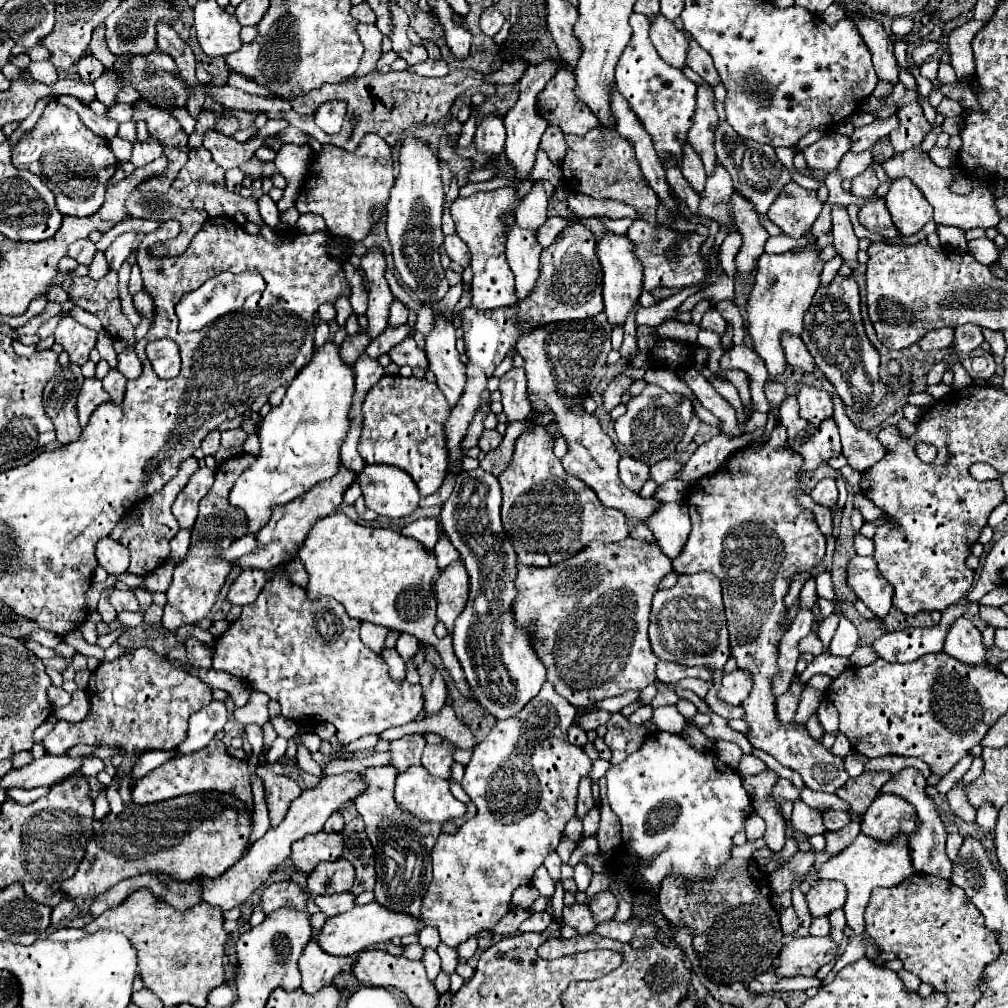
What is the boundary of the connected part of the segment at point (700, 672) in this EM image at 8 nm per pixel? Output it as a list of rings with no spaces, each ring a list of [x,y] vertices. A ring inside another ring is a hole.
[[[658,663],[656,665],[656,677],[658,681],[670,683],[670,681],[680,681],[686,677],[700,677],[702,681],[712,681],[712,675],[704,667],[684,667],[676,663]]]

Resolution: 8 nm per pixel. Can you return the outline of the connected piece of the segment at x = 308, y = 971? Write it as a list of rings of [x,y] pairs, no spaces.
[[[312,937],[312,941],[306,945],[304,955],[300,955],[300,971],[302,971],[302,989],[306,993],[316,993],[320,987],[328,985],[346,965],[352,965],[356,961],[356,957],[334,957],[328,955],[326,951],[320,951],[320,947],[316,947],[316,937]]]

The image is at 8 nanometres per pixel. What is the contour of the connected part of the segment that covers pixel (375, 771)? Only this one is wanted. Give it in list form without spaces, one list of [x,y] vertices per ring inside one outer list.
[[[392,765],[368,767],[362,773],[366,791],[354,799],[360,817],[366,823],[368,839],[376,851],[376,901],[392,911],[420,915],[420,903],[432,881],[432,847],[442,831],[440,823],[420,823],[414,815],[400,811],[394,799],[394,779],[398,771]]]

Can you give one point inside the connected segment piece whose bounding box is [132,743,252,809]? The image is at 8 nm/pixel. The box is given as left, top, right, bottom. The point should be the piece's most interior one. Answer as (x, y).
(213, 769)

